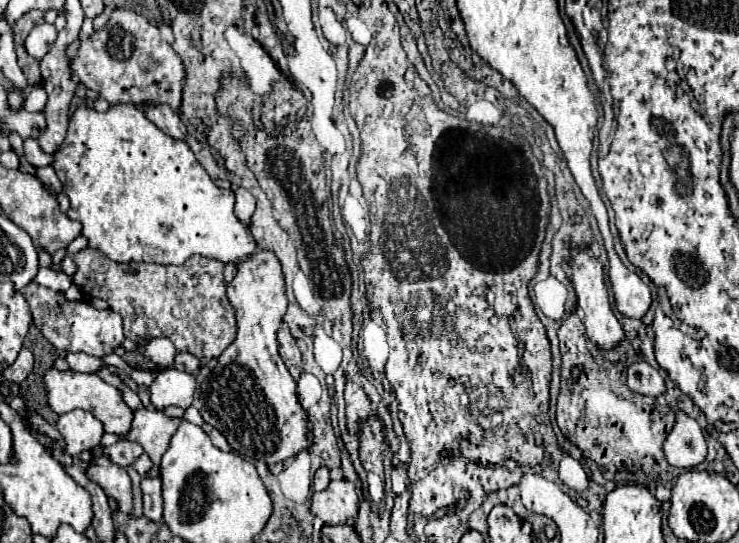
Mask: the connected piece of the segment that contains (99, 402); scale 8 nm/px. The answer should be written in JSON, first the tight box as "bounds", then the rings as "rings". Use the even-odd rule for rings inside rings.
{"bounds":[44,368,134,436],"rings":[[[50,368],[44,376],[46,386],[48,386],[48,404],[56,414],[72,412],[72,408],[84,408],[90,410],[102,424],[104,432],[116,434],[116,436],[126,436],[132,428],[134,412],[128,408],[128,404],[122,400],[122,394],[118,388],[106,384],[100,380],[96,374],[80,374],[80,372],[58,372],[56,368]]]}

